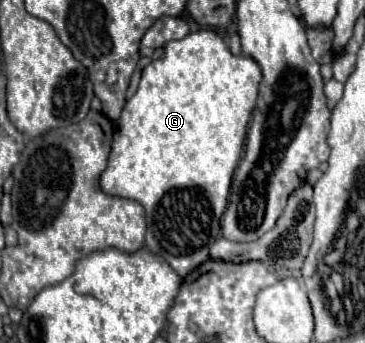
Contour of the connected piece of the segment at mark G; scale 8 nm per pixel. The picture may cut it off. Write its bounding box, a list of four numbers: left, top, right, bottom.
[100,30,262,276]

